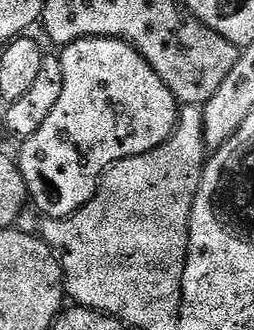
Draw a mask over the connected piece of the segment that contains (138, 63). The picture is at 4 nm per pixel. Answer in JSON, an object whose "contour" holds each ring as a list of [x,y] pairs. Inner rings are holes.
{"contour":[[[109,36],[82,38],[63,45],[58,55],[62,62],[62,94],[50,118],[42,122],[42,130],[21,143],[24,145],[18,155],[20,173],[24,175],[31,203],[36,203],[37,210],[48,220],[65,220],[67,216],[81,212],[94,198],[104,175],[113,166],[126,158],[162,147],[172,137],[178,119],[178,102],[174,94],[170,94],[166,82],[154,74],[142,54],[125,40]]]}

